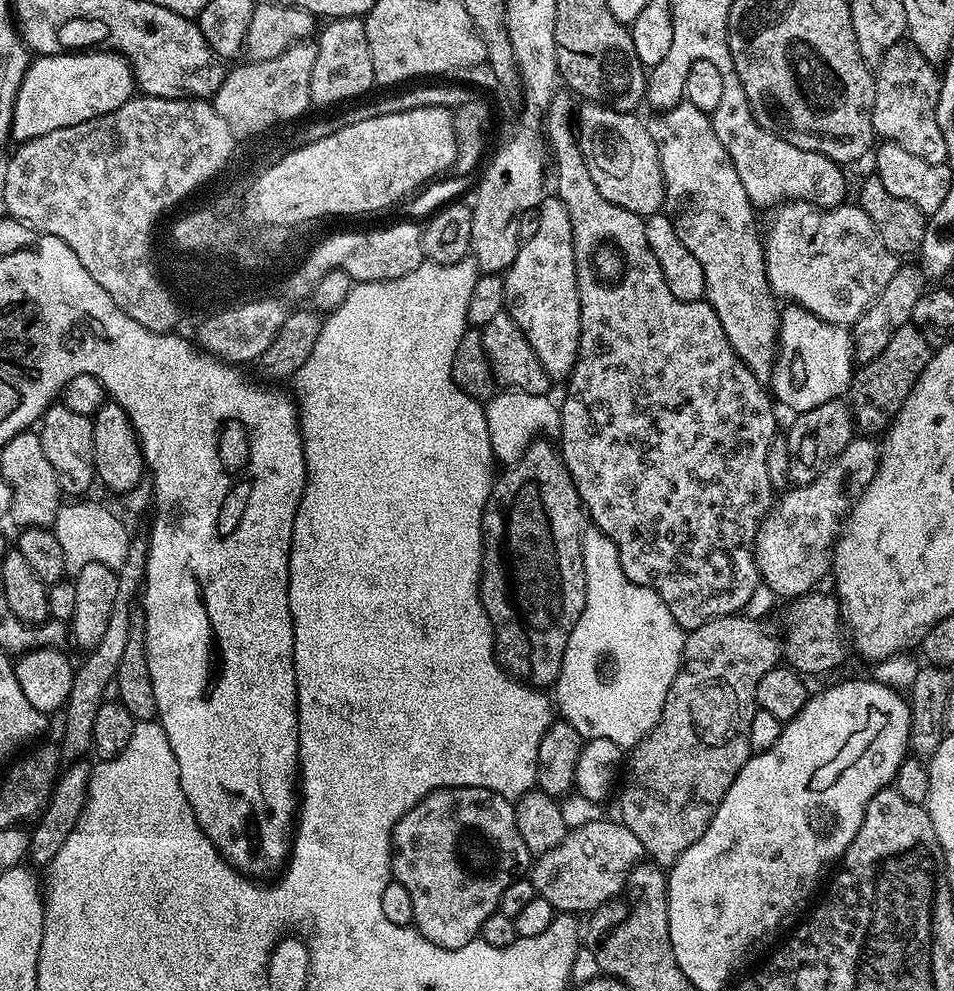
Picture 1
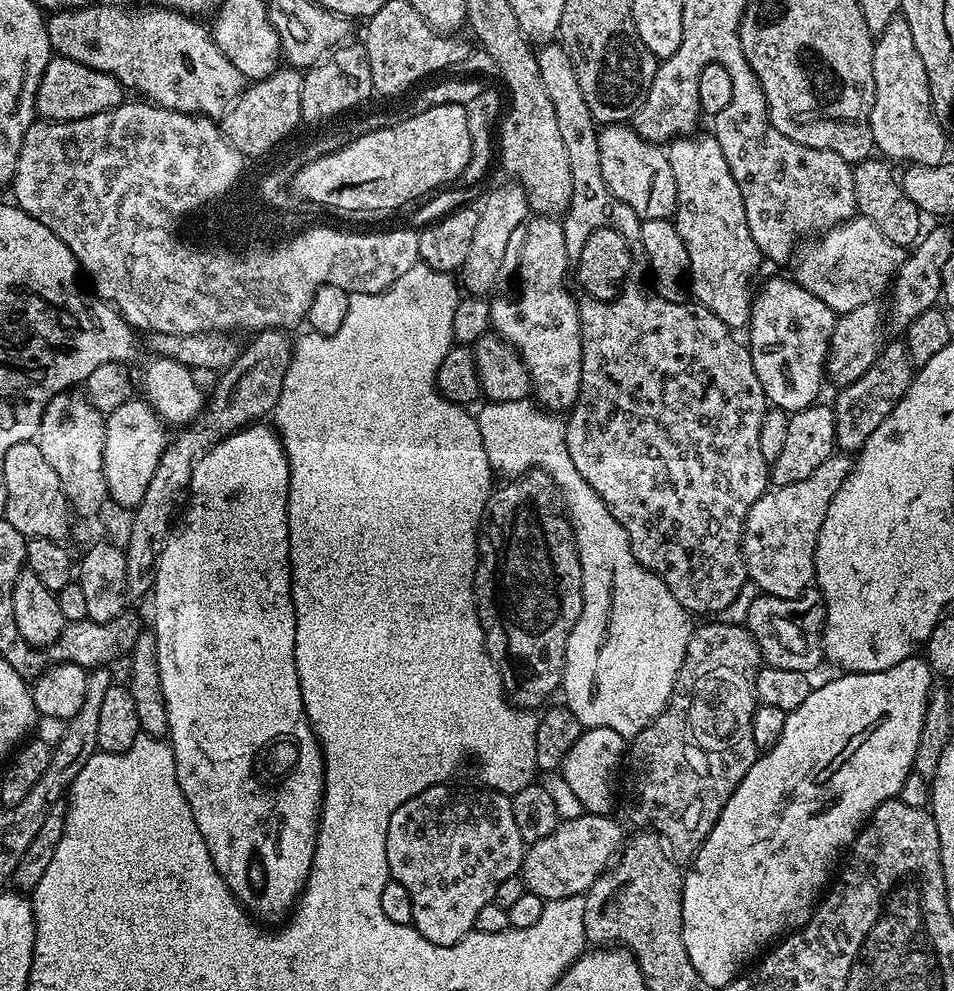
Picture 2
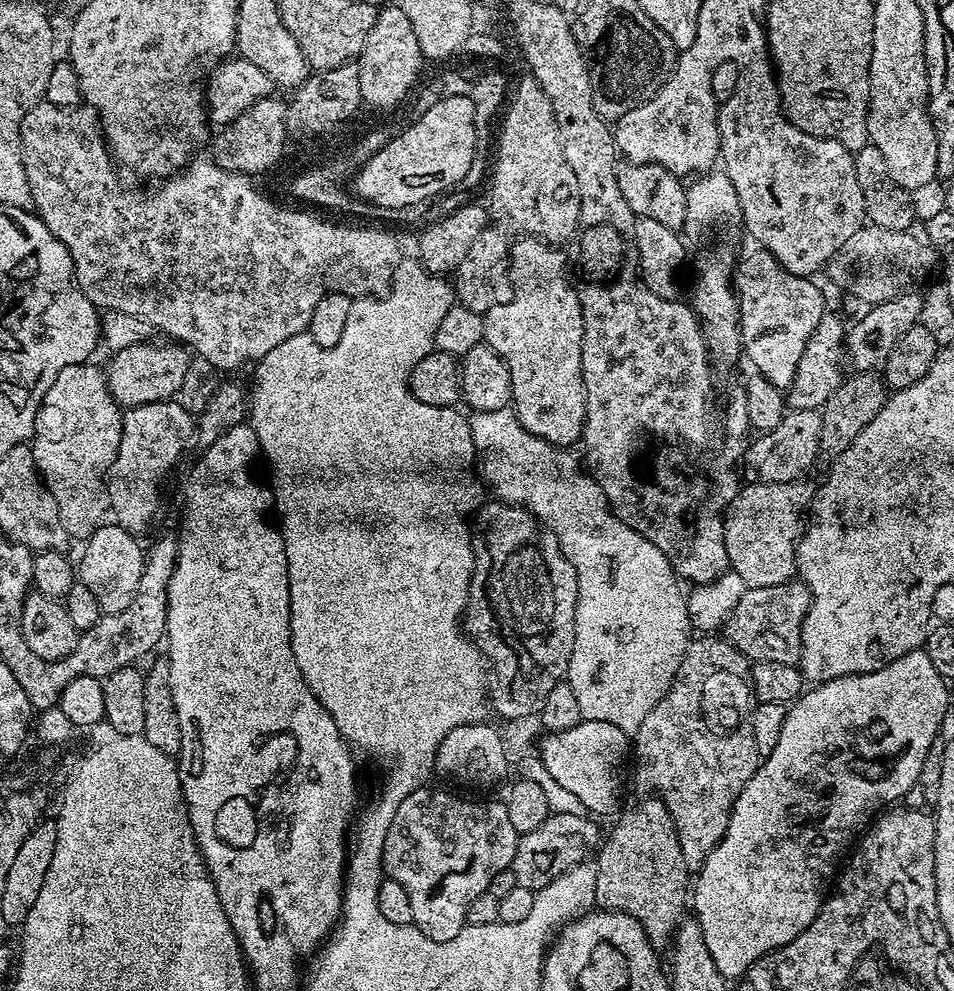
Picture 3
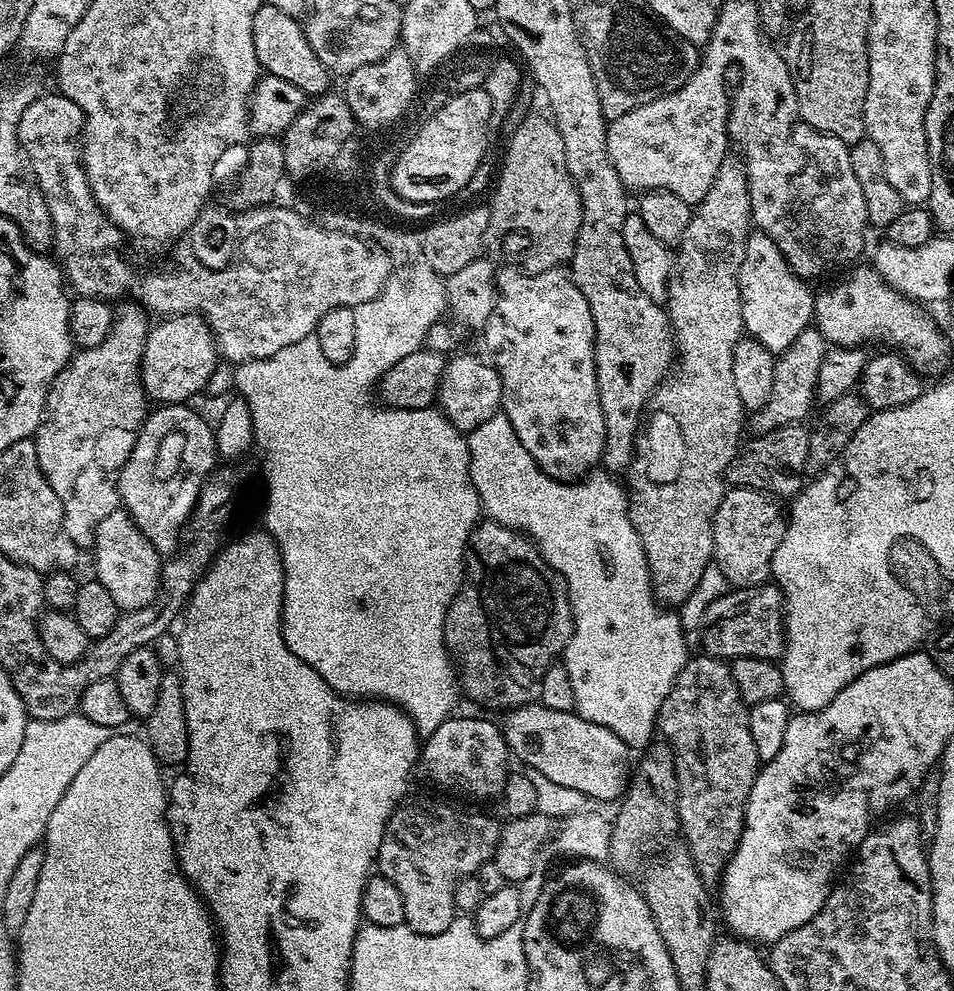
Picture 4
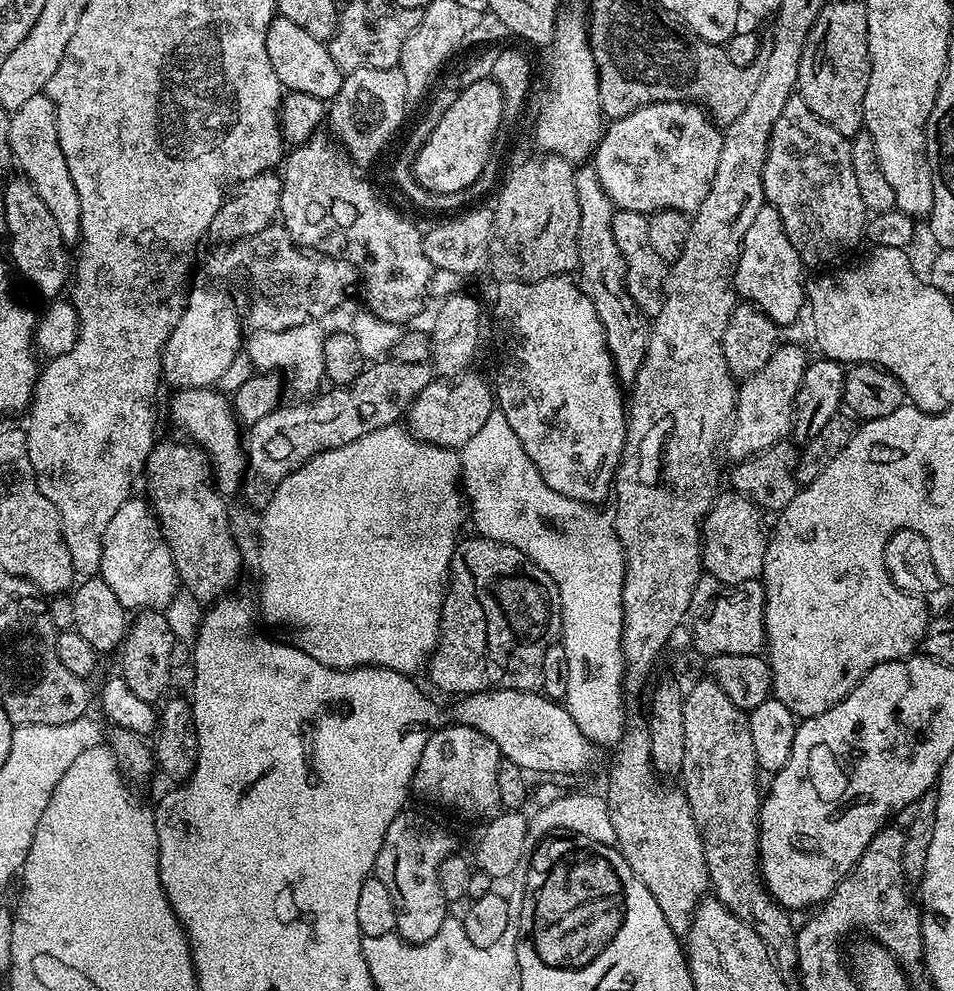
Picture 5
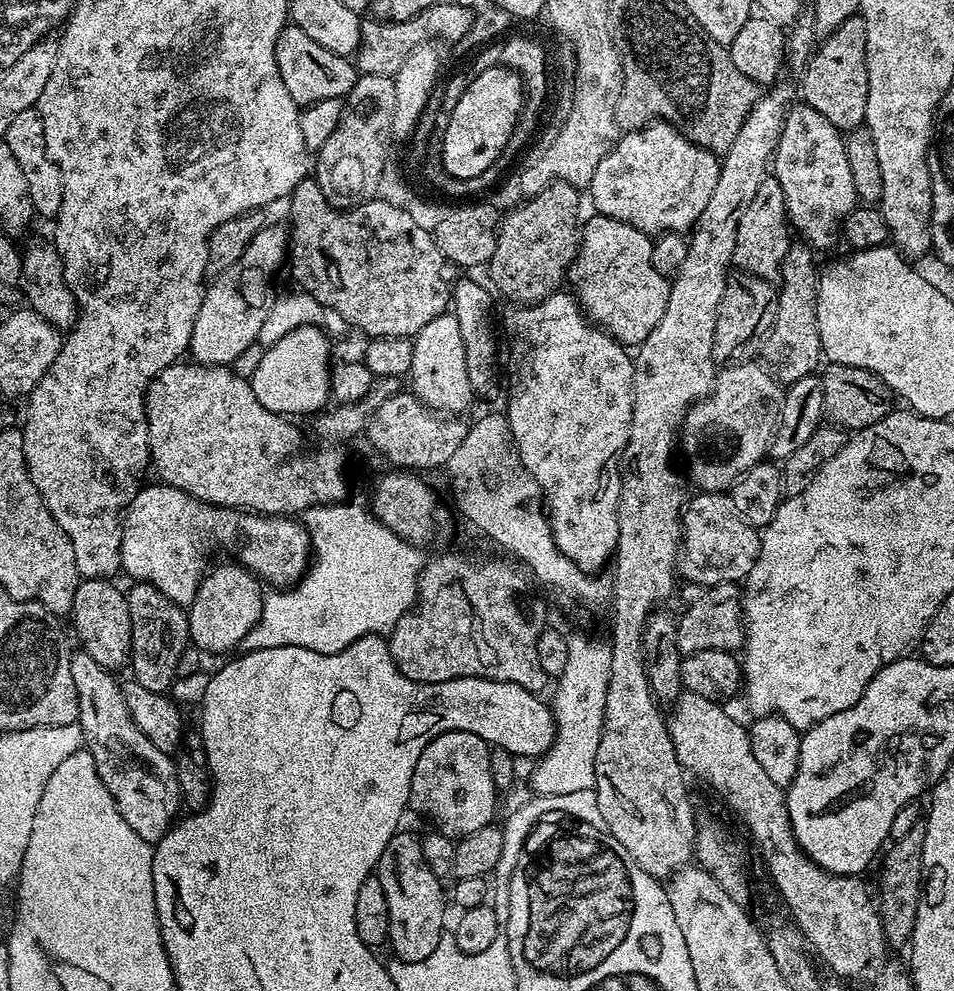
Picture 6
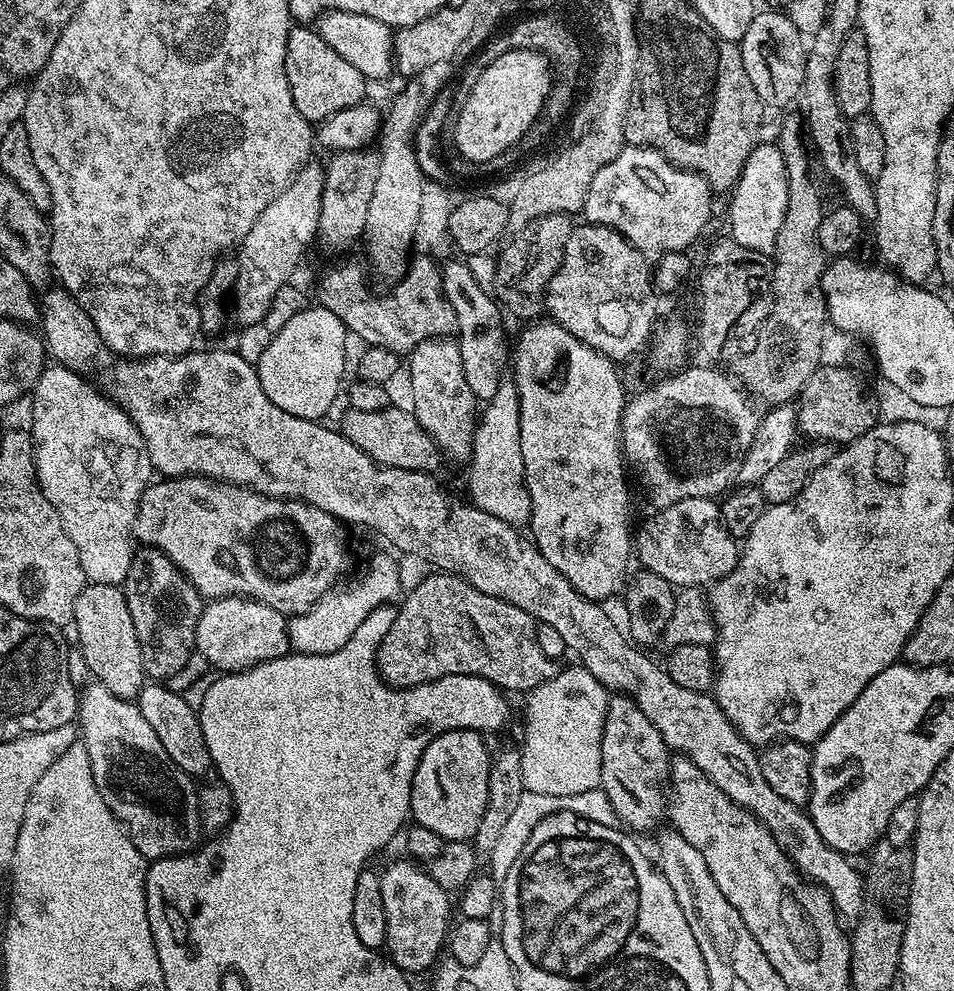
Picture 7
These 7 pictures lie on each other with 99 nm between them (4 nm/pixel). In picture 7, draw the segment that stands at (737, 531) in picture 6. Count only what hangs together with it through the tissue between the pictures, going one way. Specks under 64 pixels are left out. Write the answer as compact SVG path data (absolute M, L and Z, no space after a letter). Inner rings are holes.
M682 498L682 502L674 502L655 514L634 532L634 556L645 569L661 575L680 590L711 586L734 570L741 545L726 530L715 499Z

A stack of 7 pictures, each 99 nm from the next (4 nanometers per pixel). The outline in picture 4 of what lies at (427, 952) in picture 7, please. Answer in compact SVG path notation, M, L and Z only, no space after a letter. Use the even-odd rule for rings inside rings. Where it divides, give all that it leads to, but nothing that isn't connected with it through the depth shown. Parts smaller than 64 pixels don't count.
M411 800L401 803L388 819L380 843L378 872L379 875L390 878L394 886L398 886L398 891L402 894L402 906L406 906L404 924L408 929L420 936L437 936L448 929L457 915L454 890L461 875L460 868L475 870L495 857L502 824L484 812L459 812L440 800Z

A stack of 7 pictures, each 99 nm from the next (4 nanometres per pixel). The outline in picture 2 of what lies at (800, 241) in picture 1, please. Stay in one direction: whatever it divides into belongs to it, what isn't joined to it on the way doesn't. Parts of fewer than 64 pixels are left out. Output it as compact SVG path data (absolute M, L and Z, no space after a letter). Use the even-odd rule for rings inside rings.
M863 218L847 220L809 244L812 245L804 253L799 253L800 261L799 256L795 261L794 279L810 290L814 298L822 298L822 302L837 314L858 310L858 306L876 300L876 275L879 272L891 273L902 260L901 249L891 244L874 222Z

